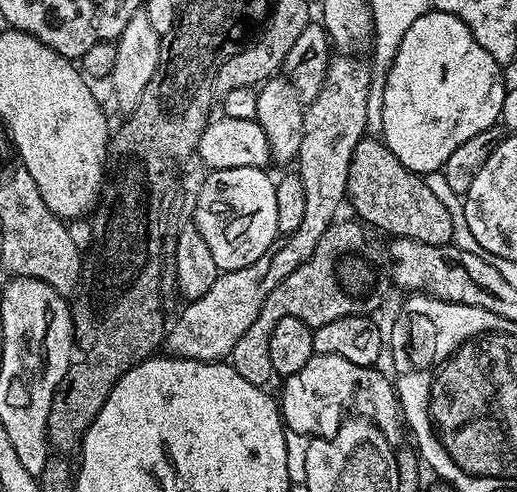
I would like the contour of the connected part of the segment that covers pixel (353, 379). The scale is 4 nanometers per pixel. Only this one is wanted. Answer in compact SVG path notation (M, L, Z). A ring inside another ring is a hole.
M314 354L306 360L303 368L299 368L282 381L286 382L282 384L281 394L279 393L279 407L286 431L302 436L313 434L314 439L333 438L346 417L345 406L351 405L356 400L357 393L361 393L362 400L369 402L364 413L371 416L373 425L381 429L390 446L400 447L403 415L401 403L397 400L397 391L390 388L390 379L388 382L381 374L373 378L373 372L370 367L356 366L354 362L338 354ZM388 386L389 391L384 394L381 390L387 389Z

